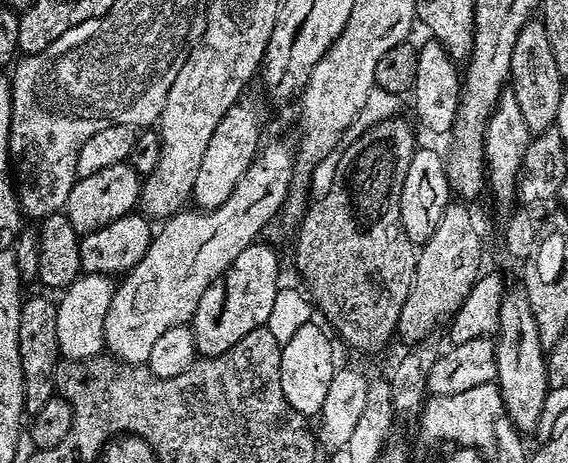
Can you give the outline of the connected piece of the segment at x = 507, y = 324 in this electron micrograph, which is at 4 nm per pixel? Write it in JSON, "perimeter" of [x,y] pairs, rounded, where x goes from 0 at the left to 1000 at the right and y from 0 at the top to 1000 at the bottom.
{"perimeter":[[[889,633],[884,657],[880,659],[880,695],[873,702],[870,724],[873,741],[873,832],[880,838],[880,853],[887,866],[887,879],[894,892],[894,905],[908,918],[915,933],[945,927],[949,898],[954,890],[956,866],[967,847],[965,832],[965,786],[961,780],[961,756],[947,734],[947,704],[940,700],[938,676],[933,674],[930,646],[921,633]]]}

